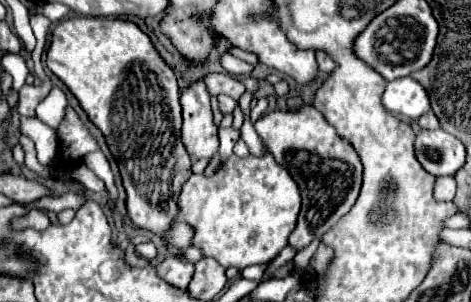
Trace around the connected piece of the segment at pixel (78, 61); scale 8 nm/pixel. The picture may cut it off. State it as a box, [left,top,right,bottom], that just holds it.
[45,16,191,238]

